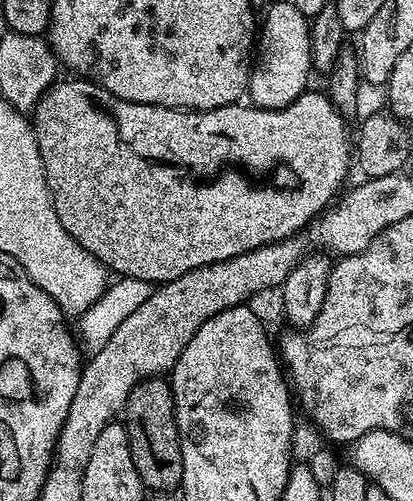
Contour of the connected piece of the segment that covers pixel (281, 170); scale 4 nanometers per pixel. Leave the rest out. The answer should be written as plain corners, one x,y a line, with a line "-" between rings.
55,81
39,99
32,111
34,136
40,148
46,183
60,224
69,232
72,240
76,240
113,273
115,270
115,275
123,278
139,278
151,284
171,282
201,266
223,262
270,242
279,242
281,238
293,238
305,231
331,205
343,189
342,177
346,169
352,166
352,134
346,131
347,119
326,94
305,92
295,102
279,110
261,110
253,104
221,106
215,110
173,110
167,106
149,106
116,97
109,99
109,106
105,102
107,93
97,82
74,81
78,82

